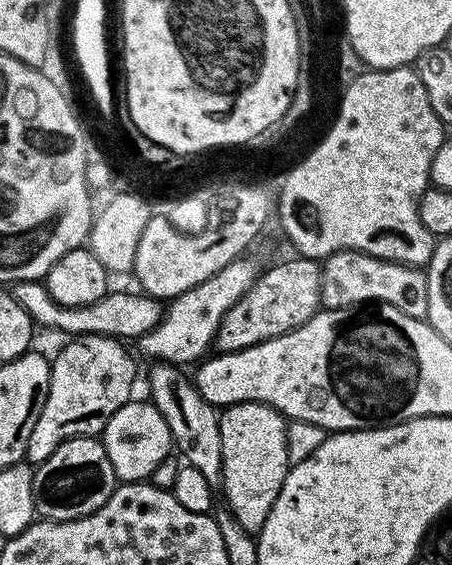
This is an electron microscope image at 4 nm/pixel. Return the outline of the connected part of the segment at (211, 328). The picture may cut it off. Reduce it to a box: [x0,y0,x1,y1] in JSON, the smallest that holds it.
[136,256,260,368]

